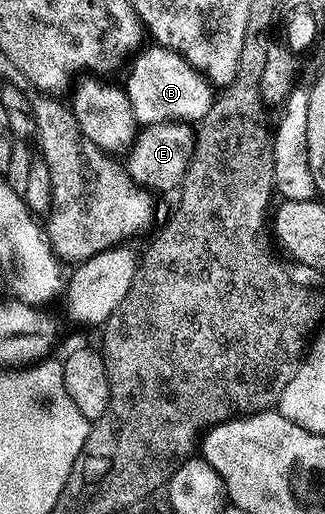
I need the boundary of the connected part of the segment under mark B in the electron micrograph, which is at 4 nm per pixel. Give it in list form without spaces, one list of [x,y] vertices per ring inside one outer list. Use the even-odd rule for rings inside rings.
[[[144,46],[135,53],[136,61],[129,63],[128,77],[122,80],[124,92],[128,95],[134,110],[137,125],[157,124],[167,120],[199,122],[210,110],[214,99],[213,85],[186,58],[174,50],[159,46]]]

